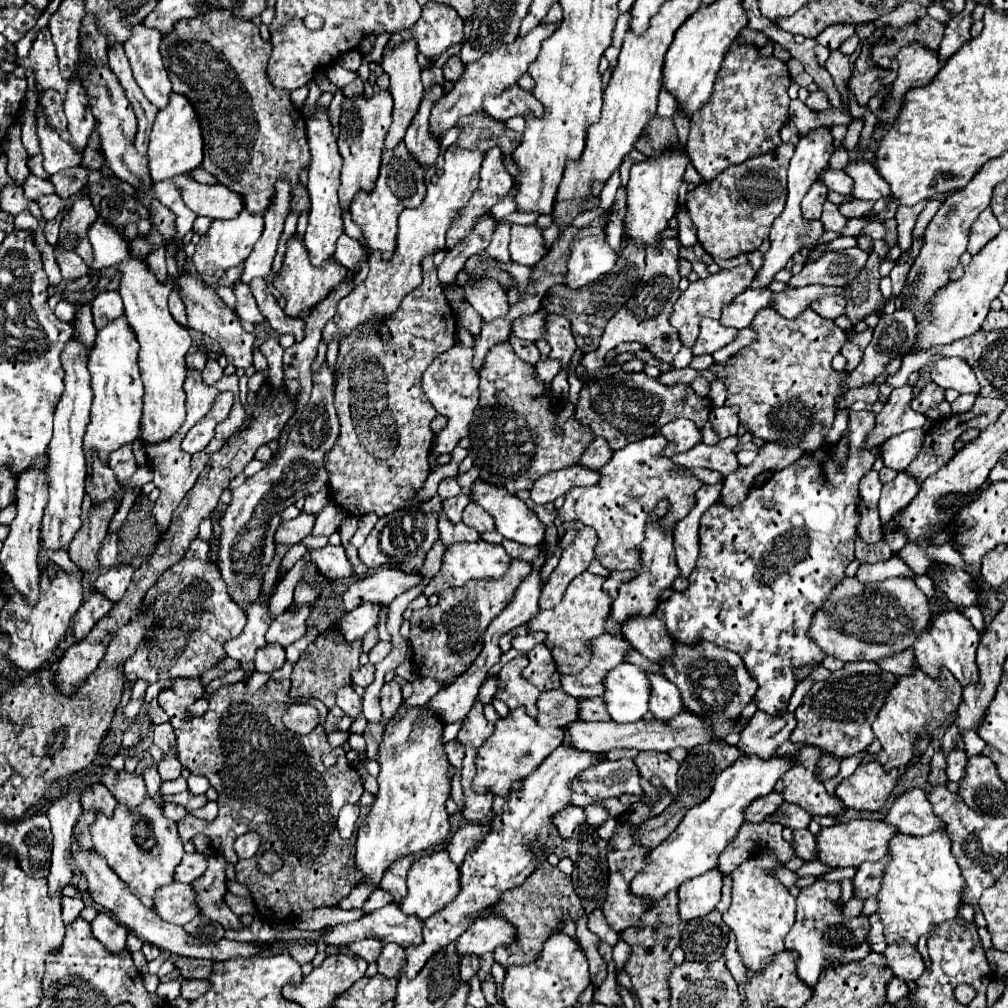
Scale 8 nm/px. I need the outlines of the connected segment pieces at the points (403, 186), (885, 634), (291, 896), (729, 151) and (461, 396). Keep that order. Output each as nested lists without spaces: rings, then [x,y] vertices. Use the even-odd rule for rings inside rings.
[[[403,142],[395,150],[383,150],[381,156],[381,170],[379,178],[375,182],[375,188],[371,192],[359,192],[351,202],[351,218],[353,222],[363,230],[363,236],[371,250],[383,252],[383,258],[389,260],[397,246],[397,218],[405,208],[419,206],[419,202],[425,198],[425,170],[415,162],[415,158],[409,154]]]
[[[843,578],[831,590],[827,602],[815,612],[809,634],[811,640],[827,654],[841,662],[881,660],[897,654],[919,638],[921,630],[931,622],[929,600],[909,578],[889,578],[883,582],[863,584],[857,578]]]
[[[175,678],[173,686],[163,690],[157,698],[173,726],[179,762],[191,774],[209,778],[209,784],[221,794],[219,814],[211,824],[191,816],[179,822],[181,840],[189,842],[195,834],[205,834],[219,854],[235,858],[235,838],[251,830],[257,832],[261,844],[255,858],[237,858],[229,862],[237,862],[237,882],[249,888],[257,912],[269,922],[293,918],[305,910],[339,906],[355,888],[355,836],[343,840],[337,834],[335,822],[343,804],[359,802],[363,786],[343,750],[335,750],[335,766],[325,768],[321,764],[321,754],[333,750],[323,730],[327,708],[319,708],[321,720],[313,732],[291,736],[281,722],[283,712],[293,702],[317,708],[319,700],[291,700],[287,680],[269,680],[257,692],[249,692],[245,682],[235,682],[209,696],[209,710],[205,716],[185,722],[183,716],[187,706],[203,696],[205,684],[201,678]],[[265,850],[273,850],[283,858],[283,868],[275,874],[261,874],[257,870],[257,858]]]
[[[755,46],[729,48],[715,78],[711,98],[699,112],[691,116],[687,154],[705,182],[713,180],[727,166],[771,152],[781,144],[779,130],[789,118],[789,84],[791,78],[787,64],[775,56],[763,58]]]
[[[459,328],[455,346],[443,356],[439,356],[423,374],[421,386],[425,396],[435,406],[437,414],[447,418],[447,426],[435,436],[433,452],[437,454],[451,454],[453,448],[459,444],[459,440],[469,434],[469,424],[479,398],[479,374],[473,370],[471,358],[473,358],[473,336],[465,328]]]

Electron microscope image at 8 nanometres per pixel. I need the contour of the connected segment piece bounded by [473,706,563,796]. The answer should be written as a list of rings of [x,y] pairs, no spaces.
[[[517,706],[511,710],[505,718],[495,722],[495,732],[483,742],[483,746],[477,750],[475,766],[477,774],[473,778],[473,790],[477,794],[491,792],[495,796],[507,796],[511,790],[511,784],[517,780],[527,778],[531,770],[537,770],[543,758],[555,750],[563,742],[563,730],[561,728],[541,728],[535,718],[525,714],[523,706]]]

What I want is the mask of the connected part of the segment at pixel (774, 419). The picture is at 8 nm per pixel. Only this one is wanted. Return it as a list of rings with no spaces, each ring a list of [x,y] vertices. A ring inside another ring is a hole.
[[[769,306],[759,310],[755,316],[755,324],[751,328],[757,332],[757,338],[741,348],[727,362],[715,362],[709,370],[727,386],[727,406],[739,406],[739,418],[745,430],[751,430],[757,438],[765,442],[785,442],[793,446],[809,446],[809,450],[817,450],[833,426],[835,420],[835,398],[843,394],[841,382],[847,378],[847,372],[837,372],[831,366],[833,356],[839,354],[843,344],[847,342],[845,330],[841,330],[833,320],[823,320],[813,310],[803,310],[799,318],[787,320]]]

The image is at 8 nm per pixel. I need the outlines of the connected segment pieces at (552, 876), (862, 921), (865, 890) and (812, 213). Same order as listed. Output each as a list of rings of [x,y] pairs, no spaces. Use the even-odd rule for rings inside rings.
[[[545,862],[543,866],[539,866],[539,870],[535,870],[535,874],[531,874],[531,878],[527,878],[527,882],[523,882],[523,886],[507,890],[507,894],[503,894],[503,898],[499,898],[499,902],[493,906],[493,914],[505,918],[515,926],[515,942],[511,946],[499,946],[499,950],[495,950],[493,954],[495,962],[509,966],[533,962],[541,952],[543,942],[555,932],[555,928],[561,926],[561,920],[577,920],[579,916],[583,916],[583,908],[581,900],[573,892],[571,878]]]
[[[817,878],[815,884],[801,888],[801,892],[797,896],[795,924],[791,926],[791,930],[785,938],[785,946],[799,952],[797,974],[811,988],[817,984],[819,974],[827,966],[833,966],[837,962],[861,960],[871,952],[865,942],[865,936],[869,930],[869,920],[863,916],[857,916],[853,920],[845,920],[841,914],[843,910],[835,906],[839,896],[841,896],[839,882],[825,882],[823,878]]]
[[[883,858],[879,862],[865,862],[863,866],[859,866],[859,872],[851,880],[855,898],[865,902],[869,896],[875,896],[879,892],[879,882],[881,882],[887,862],[889,858]]]
[[[815,182],[811,186],[811,190],[807,192],[807,196],[801,202],[801,206],[803,206],[803,218],[817,220],[821,216],[821,206],[827,200],[825,194],[827,194],[827,188],[821,182]]]

